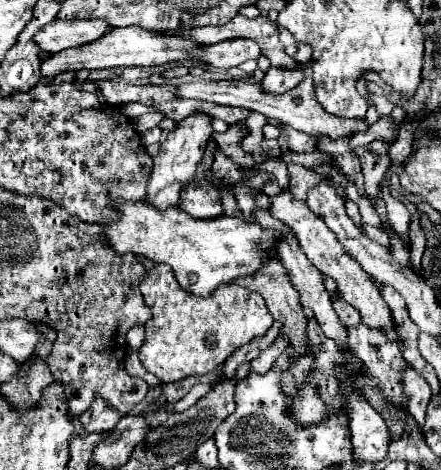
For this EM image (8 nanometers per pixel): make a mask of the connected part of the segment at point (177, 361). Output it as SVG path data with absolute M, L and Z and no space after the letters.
M170 266L148 270L140 284L140 292L146 306L152 310L152 318L144 326L146 340L138 354L144 368L162 382L214 372L234 350L248 344L252 338L266 334L274 322L260 294L230 284L220 286L214 298L194 298L194 294L180 288Z

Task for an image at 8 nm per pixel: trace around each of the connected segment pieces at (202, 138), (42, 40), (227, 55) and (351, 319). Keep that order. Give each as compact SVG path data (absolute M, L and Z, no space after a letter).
M194 114L178 122L176 130L168 134L168 138L160 144L160 154L154 158L154 168L148 176L148 190L146 190L146 202L150 202L158 212L166 212L168 208L178 208L182 190L196 178L196 168L202 162L202 154L206 148L206 142L210 140L212 128L210 128L210 116L206 114Z
M92 18L92 20L52 20L48 22L34 38L38 42L38 46L44 52L58 52L64 48L72 48L72 46L82 46L86 42L94 42L98 38L102 38L102 34L108 34L110 26L108 20L102 18Z
M236 38L236 40L222 40L218 44L212 44L206 48L204 54L194 58L204 64L228 70L232 66L240 66L246 60L258 60L260 56L262 56L262 50L256 42Z
M342 298L334 300L334 312L338 314L340 322L342 322L346 328L360 324L360 318L358 318L358 310L354 310L354 308L352 308L348 302L342 302Z

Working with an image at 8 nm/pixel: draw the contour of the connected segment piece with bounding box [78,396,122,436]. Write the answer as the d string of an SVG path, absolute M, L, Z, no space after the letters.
M96 396L92 406L78 420L86 426L86 432L82 432L82 436L88 436L92 432L112 430L120 418L122 418L122 414L116 408L112 408L104 398Z

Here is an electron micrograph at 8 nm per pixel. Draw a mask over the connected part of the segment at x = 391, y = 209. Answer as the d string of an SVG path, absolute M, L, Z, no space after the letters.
M388 183L384 184L382 193L390 225L400 236L404 238L409 237L409 211L401 202L392 197Z

